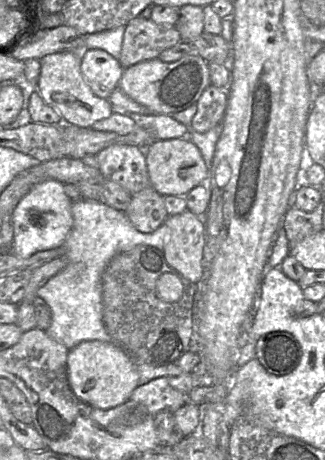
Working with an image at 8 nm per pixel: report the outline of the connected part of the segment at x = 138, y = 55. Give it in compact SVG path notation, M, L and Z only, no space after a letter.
M137 16L125 27L119 63L126 69L139 62L158 58L160 53L181 42L175 27L163 27L150 18Z

